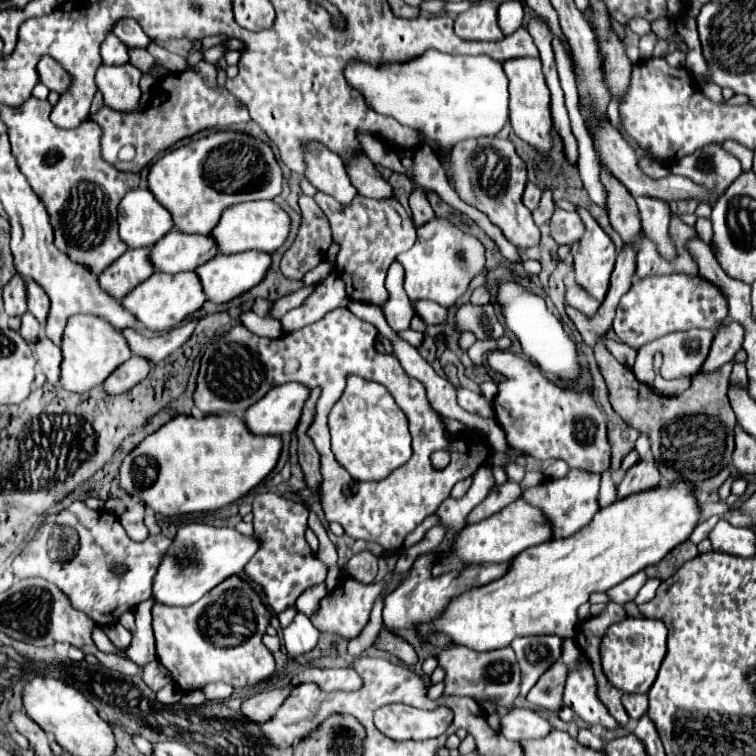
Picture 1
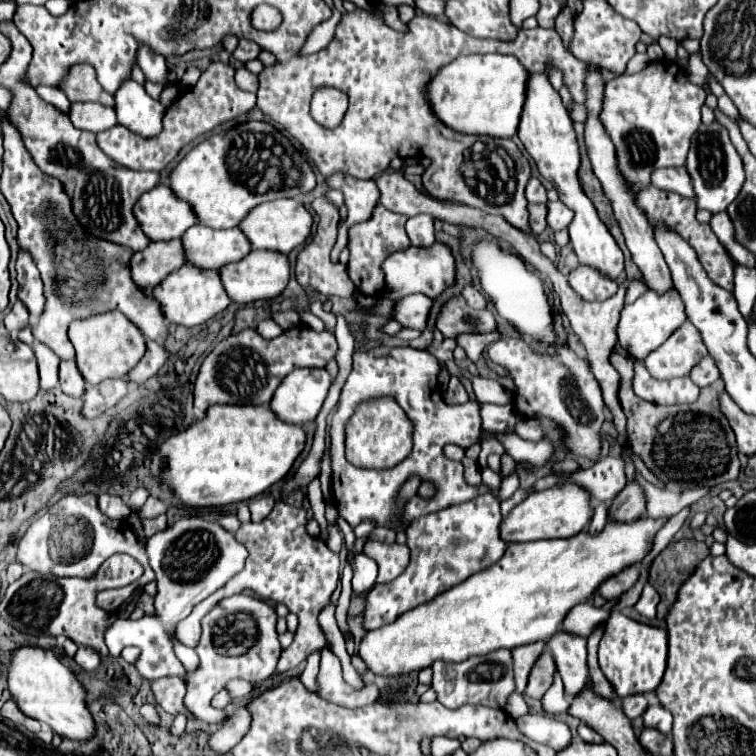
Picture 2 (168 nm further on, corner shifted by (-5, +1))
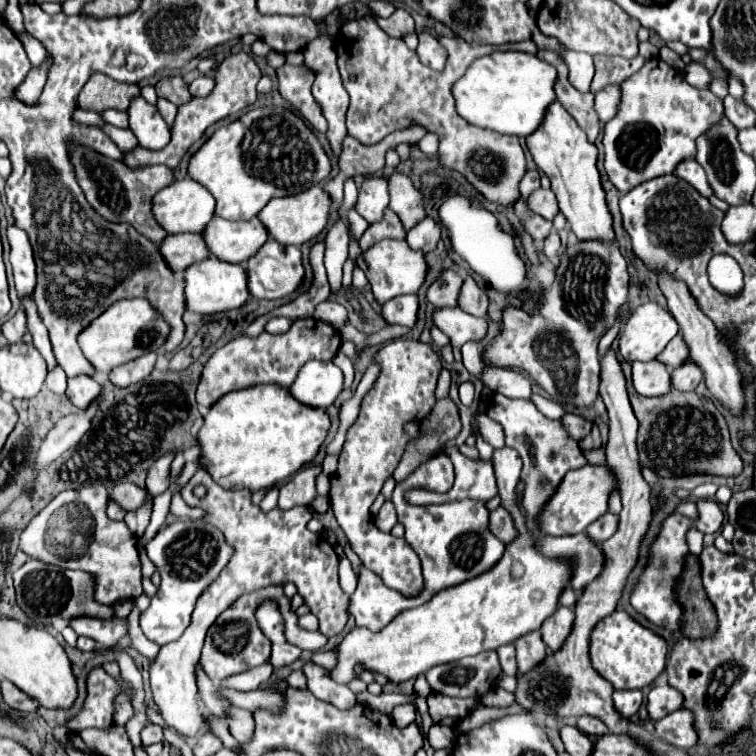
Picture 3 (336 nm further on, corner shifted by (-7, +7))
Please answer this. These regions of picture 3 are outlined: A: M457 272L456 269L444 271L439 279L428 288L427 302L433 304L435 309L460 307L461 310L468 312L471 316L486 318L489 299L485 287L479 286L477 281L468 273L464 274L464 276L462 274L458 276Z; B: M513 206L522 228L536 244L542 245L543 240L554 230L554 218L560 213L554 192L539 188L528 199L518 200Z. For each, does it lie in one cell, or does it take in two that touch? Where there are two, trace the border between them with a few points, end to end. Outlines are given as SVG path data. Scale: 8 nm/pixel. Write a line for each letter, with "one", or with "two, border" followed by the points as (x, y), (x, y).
A: two, border (463, 276), (457, 300), (459, 306)
B: two, border (525, 199), (524, 201), (533, 211), (552, 221)

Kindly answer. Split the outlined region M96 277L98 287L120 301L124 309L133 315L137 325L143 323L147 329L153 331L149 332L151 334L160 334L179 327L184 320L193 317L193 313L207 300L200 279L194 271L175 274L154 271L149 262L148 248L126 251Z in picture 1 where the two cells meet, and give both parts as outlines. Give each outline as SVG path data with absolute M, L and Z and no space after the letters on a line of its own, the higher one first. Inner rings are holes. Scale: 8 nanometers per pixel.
M139 248L126 251L96 277L102 291L116 301L122 301L125 295L148 279L153 272L148 248Z
M154 271L152 275L120 301L121 305L129 311L130 315L136 320L137 325L143 323L147 329L151 329L151 334L169 331L179 327L184 320L193 317L193 313L200 309L207 296L203 291L200 279L194 271L182 273L164 273Z

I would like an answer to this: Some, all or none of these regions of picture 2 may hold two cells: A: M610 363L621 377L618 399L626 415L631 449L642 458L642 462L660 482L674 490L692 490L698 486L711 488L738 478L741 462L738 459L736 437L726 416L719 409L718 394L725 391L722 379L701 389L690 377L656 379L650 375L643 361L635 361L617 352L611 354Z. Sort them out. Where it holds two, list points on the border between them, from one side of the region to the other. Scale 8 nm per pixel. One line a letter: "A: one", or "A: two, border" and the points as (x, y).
A: two, border (634, 360), (632, 389), (642, 398), (659, 404), (690, 402), (696, 399), (701, 389)

